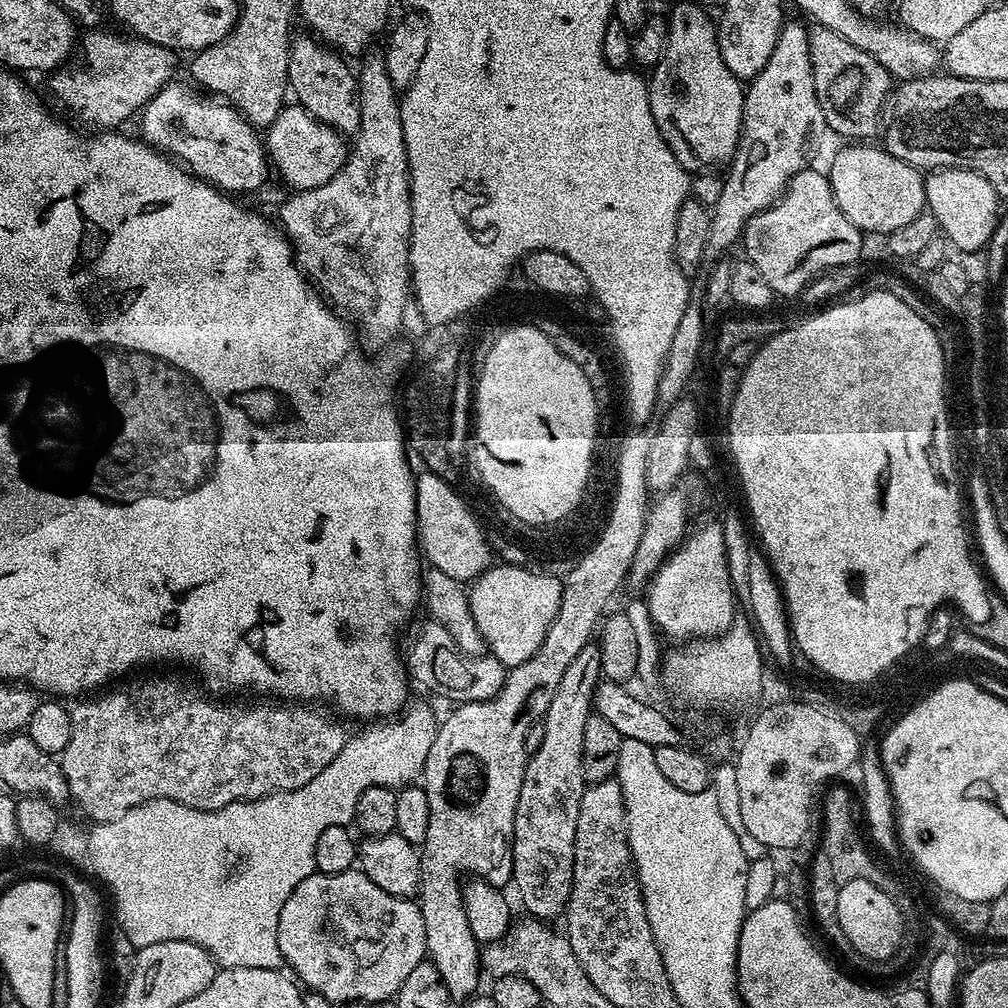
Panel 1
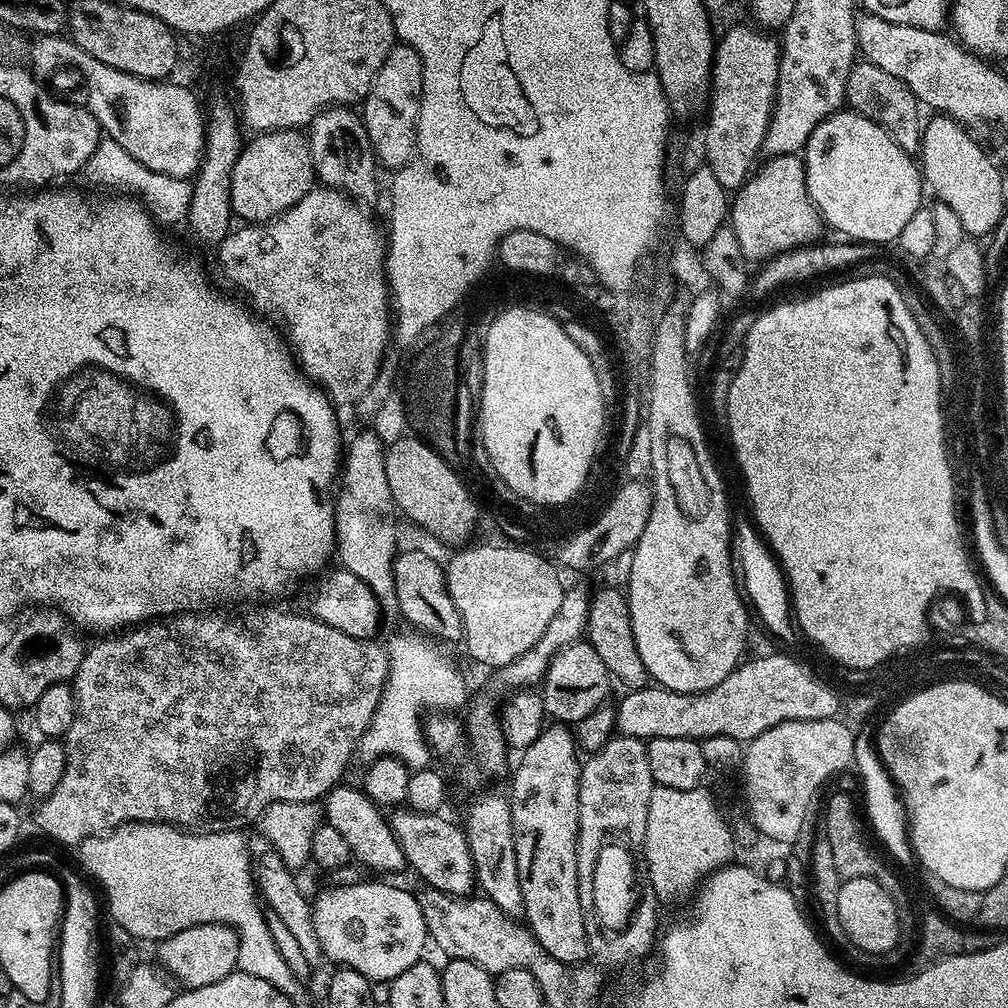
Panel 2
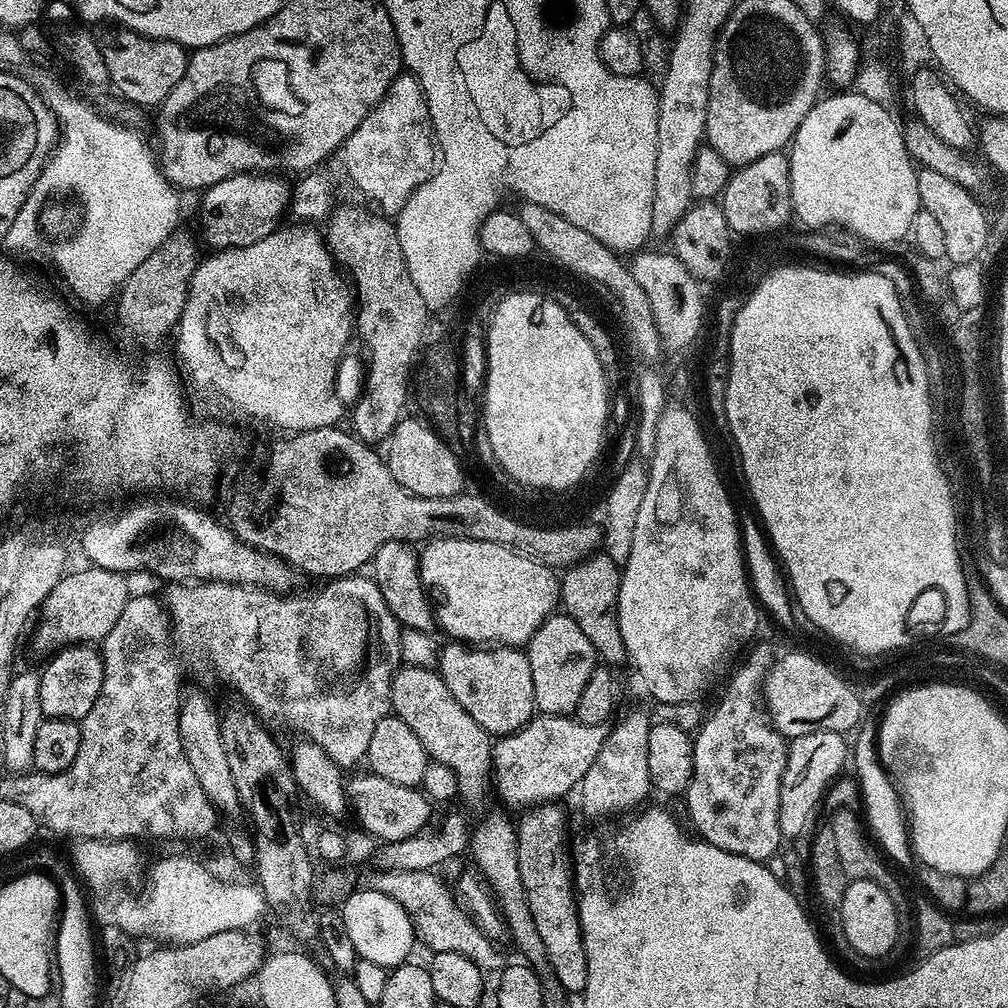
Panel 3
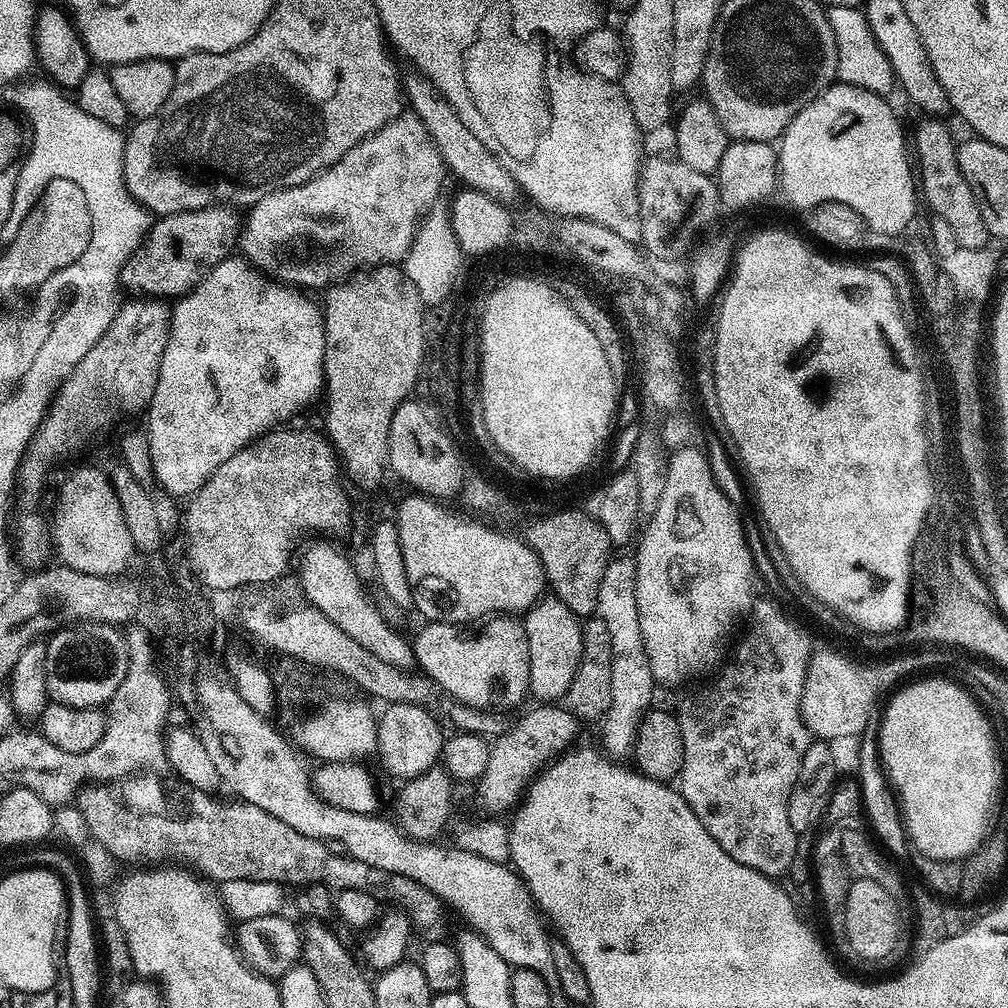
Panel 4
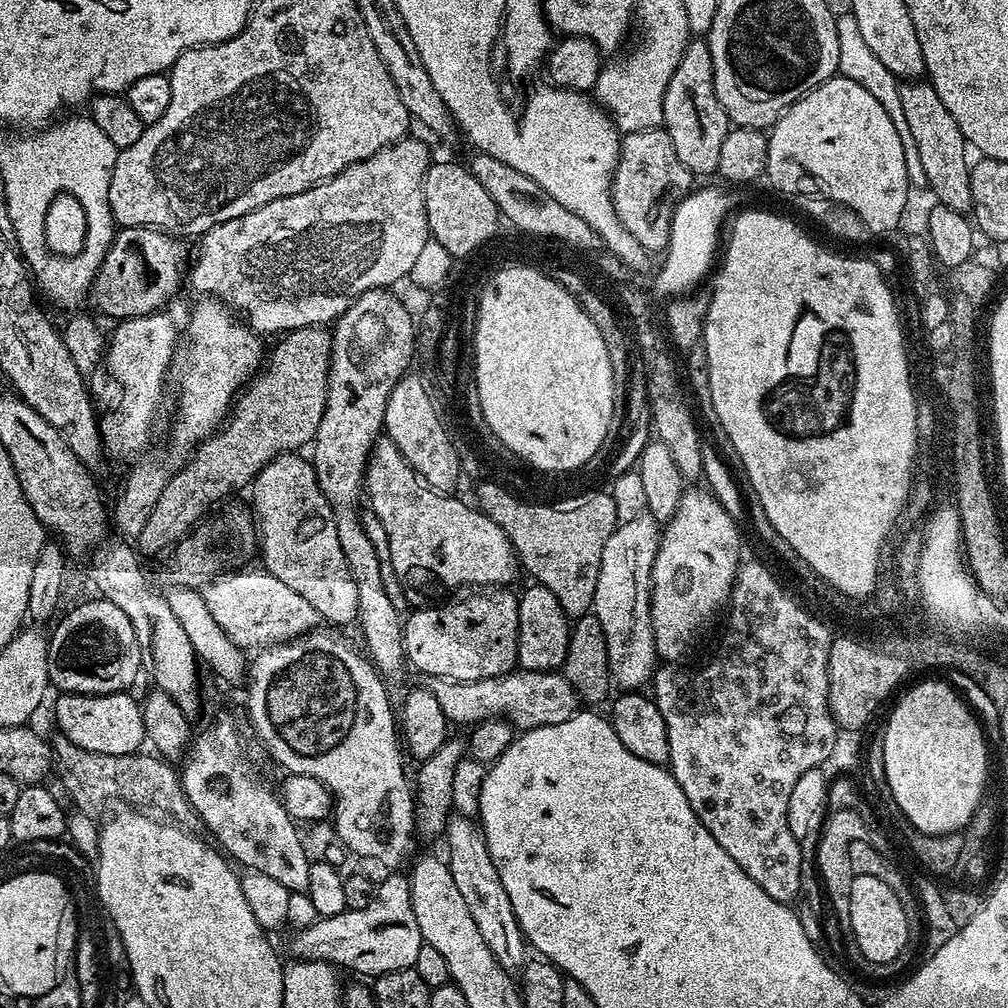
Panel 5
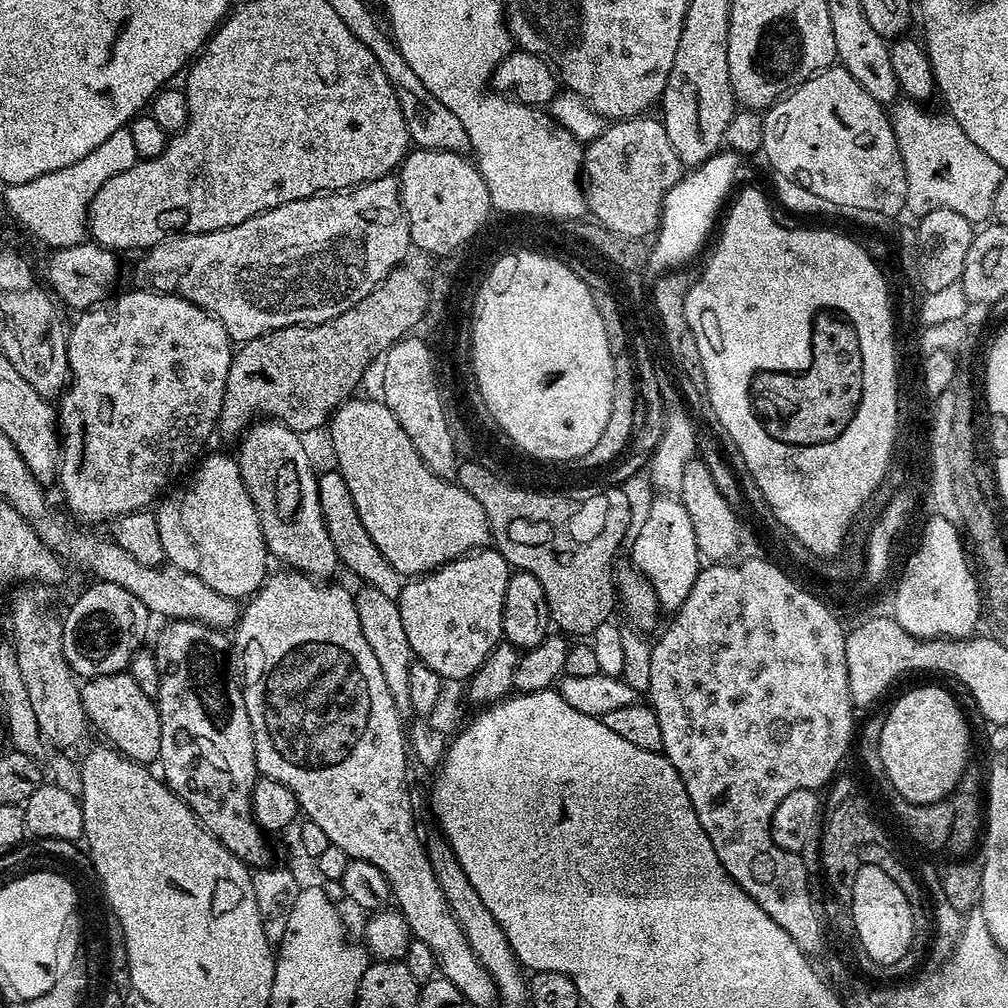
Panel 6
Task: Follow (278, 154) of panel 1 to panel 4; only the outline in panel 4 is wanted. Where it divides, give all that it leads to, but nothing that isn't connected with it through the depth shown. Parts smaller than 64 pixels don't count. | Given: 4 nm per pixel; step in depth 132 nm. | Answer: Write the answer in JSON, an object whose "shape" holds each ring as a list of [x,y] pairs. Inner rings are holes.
{"shape":[[[214,204],[211,208],[159,217],[142,252],[148,265],[139,268],[136,262],[129,263],[123,274],[127,287],[129,284],[150,298],[179,298],[191,292],[211,268],[233,255],[232,247],[237,247],[242,236],[242,216],[236,212],[235,207]]]}

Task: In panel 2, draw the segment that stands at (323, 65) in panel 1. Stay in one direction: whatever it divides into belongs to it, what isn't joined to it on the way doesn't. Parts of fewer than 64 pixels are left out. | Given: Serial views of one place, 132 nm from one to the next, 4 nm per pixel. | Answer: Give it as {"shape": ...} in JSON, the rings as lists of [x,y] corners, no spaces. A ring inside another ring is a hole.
{"shape":[[[348,106],[325,108],[307,125],[308,153],[316,171],[317,181],[325,188],[337,188],[357,204],[369,206],[380,192],[376,181],[378,161],[372,143],[366,134],[363,115]]]}

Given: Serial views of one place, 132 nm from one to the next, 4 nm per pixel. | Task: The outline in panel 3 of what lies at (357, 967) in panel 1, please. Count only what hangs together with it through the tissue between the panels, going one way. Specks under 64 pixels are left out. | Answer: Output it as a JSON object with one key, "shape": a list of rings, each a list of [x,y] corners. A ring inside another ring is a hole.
{"shape":[[[367,886],[361,888],[361,892],[352,892],[344,900],[342,915],[346,934],[350,934],[350,942],[354,942],[354,950],[361,961],[369,960],[383,970],[397,968],[409,959],[408,951],[414,945],[410,918],[394,898],[386,898],[386,894]]]}

